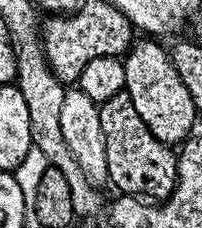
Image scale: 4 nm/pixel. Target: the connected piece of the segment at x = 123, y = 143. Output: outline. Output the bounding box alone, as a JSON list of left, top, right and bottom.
[99,91,177,202]

